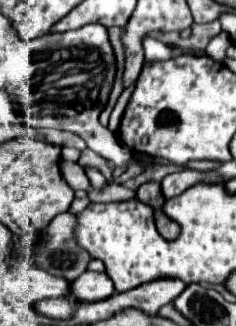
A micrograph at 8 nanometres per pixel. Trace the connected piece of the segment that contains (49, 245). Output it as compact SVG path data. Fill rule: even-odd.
M60 213L58 217L54 217L54 221L48 225L46 229L46 241L44 245L40 247L38 255L36 255L36 265L56 277L62 277L62 279L68 279L70 283L74 279L78 279L78 275L82 275L82 271L88 269L88 263L92 261L90 253L86 249L82 249L76 241L76 235L74 235L74 229L76 229L76 217L72 213Z

